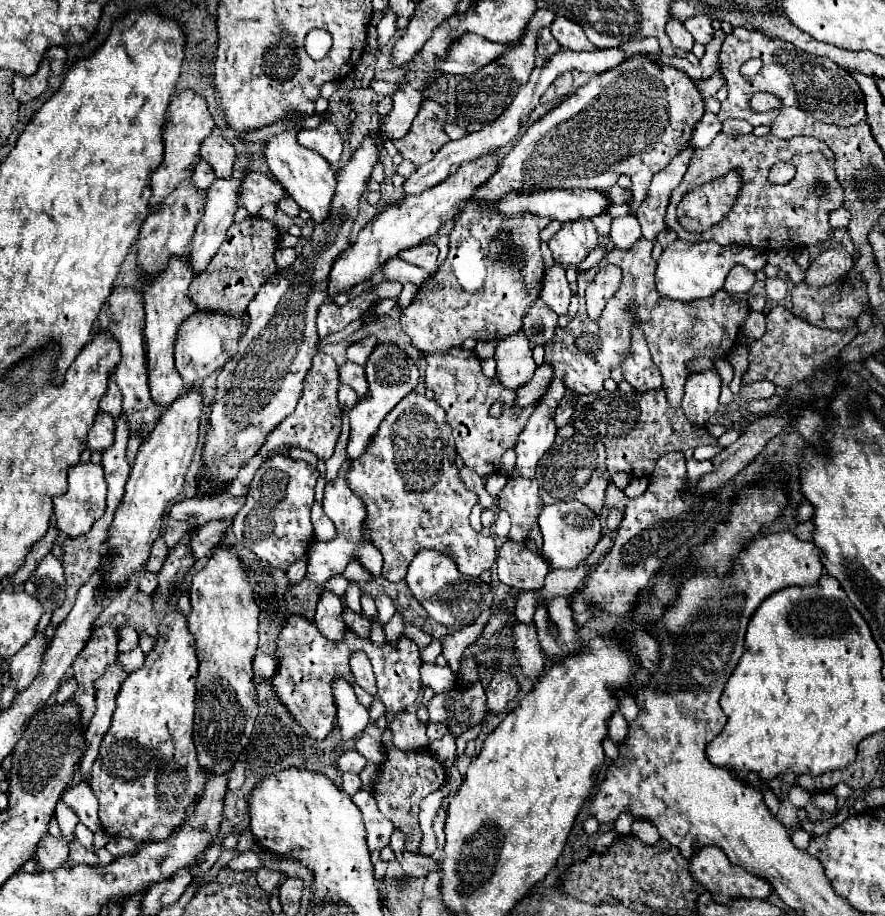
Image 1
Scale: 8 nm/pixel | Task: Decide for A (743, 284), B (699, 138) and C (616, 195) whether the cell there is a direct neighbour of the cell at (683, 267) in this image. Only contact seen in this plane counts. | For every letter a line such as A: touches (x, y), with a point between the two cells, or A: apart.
A: touches (733, 267)
B: apart
C: apart

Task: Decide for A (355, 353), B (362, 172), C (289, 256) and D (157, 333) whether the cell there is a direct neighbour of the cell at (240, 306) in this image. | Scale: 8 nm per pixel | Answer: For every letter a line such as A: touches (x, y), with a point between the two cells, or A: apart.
A: apart
B: touches (260, 288)
C: touches (275, 258)
D: touches (188, 294)

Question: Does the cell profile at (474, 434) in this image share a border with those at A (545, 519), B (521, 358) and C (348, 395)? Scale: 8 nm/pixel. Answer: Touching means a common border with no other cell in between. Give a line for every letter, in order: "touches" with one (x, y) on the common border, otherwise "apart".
A: apart
B: touches (503, 385)
C: apart

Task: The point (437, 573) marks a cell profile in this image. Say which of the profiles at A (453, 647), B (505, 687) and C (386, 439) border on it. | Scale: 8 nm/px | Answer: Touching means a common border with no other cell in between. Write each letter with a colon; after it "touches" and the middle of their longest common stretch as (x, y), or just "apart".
A: touches (471, 623)
B: apart
C: touches (442, 553)

